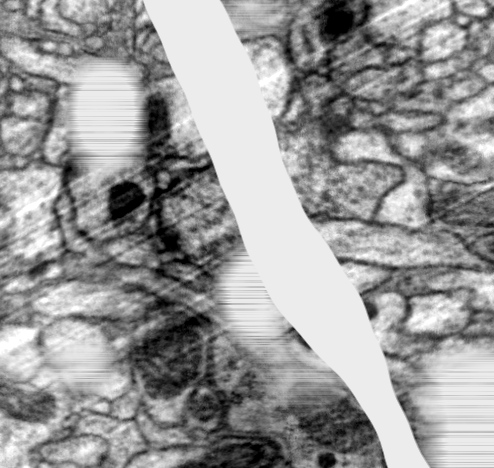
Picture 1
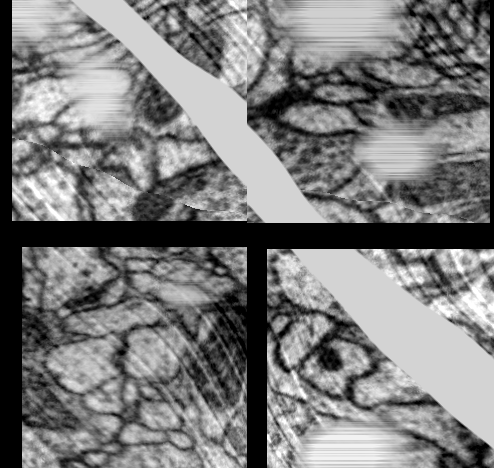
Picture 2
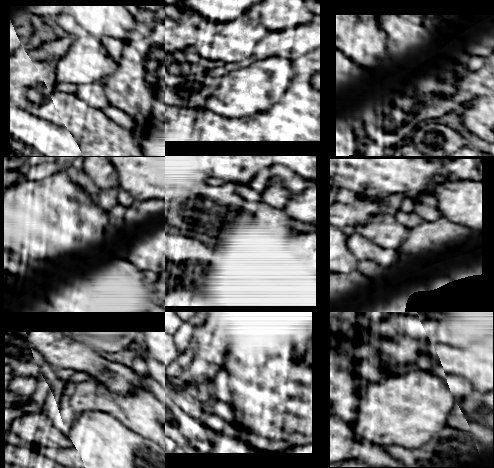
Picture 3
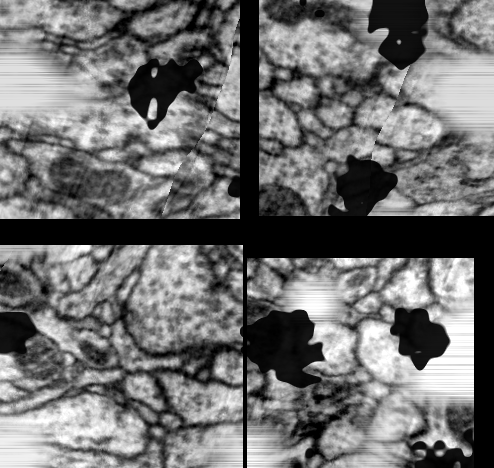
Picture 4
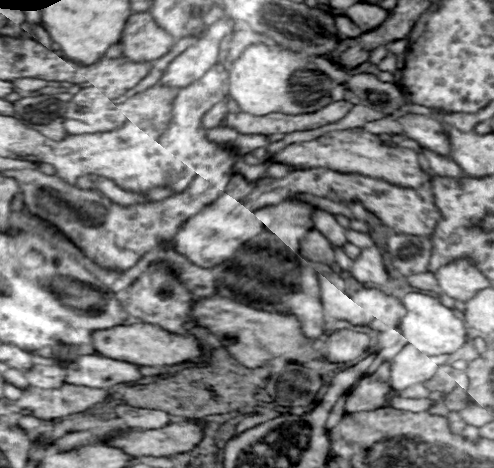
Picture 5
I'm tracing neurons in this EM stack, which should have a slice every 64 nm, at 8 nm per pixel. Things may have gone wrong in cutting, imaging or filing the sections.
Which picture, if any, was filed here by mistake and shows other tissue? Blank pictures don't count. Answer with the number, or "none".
none

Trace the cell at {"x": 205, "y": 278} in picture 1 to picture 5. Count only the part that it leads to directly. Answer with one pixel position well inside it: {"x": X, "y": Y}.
{"x": 371, "y": 268}

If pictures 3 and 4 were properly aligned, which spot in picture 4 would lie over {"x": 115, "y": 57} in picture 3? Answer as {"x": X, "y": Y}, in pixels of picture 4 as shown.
{"x": 417, "y": 412}

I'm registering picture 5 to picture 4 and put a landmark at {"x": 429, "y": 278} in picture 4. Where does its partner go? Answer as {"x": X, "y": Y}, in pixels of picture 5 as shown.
{"x": 485, "y": 264}

